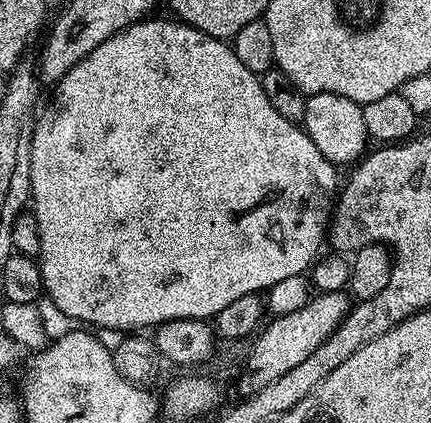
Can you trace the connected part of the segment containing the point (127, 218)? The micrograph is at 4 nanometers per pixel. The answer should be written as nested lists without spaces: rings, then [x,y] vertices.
[[[172,18],[173,20],[153,19],[138,20],[130,28],[125,28],[121,32],[116,32],[111,38],[107,38],[107,42],[99,42],[99,46],[95,46],[95,50],[91,50],[91,54],[87,54],[87,58],[80,60],[66,76],[57,81],[52,89],[54,92],[53,97],[49,100],[49,105],[47,105],[47,100],[44,107],[40,109],[35,134],[31,142],[31,190],[29,195],[35,222],[39,222],[39,250],[41,251],[39,263],[45,287],[44,295],[51,302],[55,302],[55,306],[59,306],[59,310],[63,310],[63,314],[70,316],[78,325],[92,326],[94,329],[98,328],[97,330],[114,328],[115,331],[122,334],[128,333],[130,330],[149,330],[156,325],[167,323],[168,320],[208,321],[210,318],[216,318],[219,310],[223,310],[223,306],[235,302],[235,298],[243,298],[243,294],[264,293],[271,286],[275,286],[275,282],[283,282],[283,278],[308,273],[311,265],[318,259],[319,253],[322,251],[322,249],[320,250],[321,243],[323,245],[326,243],[327,229],[335,207],[335,197],[339,192],[338,169],[335,165],[327,158],[323,158],[323,154],[319,154],[315,142],[311,142],[311,138],[305,133],[301,124],[292,124],[290,120],[283,118],[283,114],[275,111],[275,106],[271,106],[271,98],[267,98],[267,94],[263,94],[260,75],[247,70],[247,66],[243,66],[243,62],[239,62],[232,47],[224,39],[209,36],[203,30],[177,18]]]

